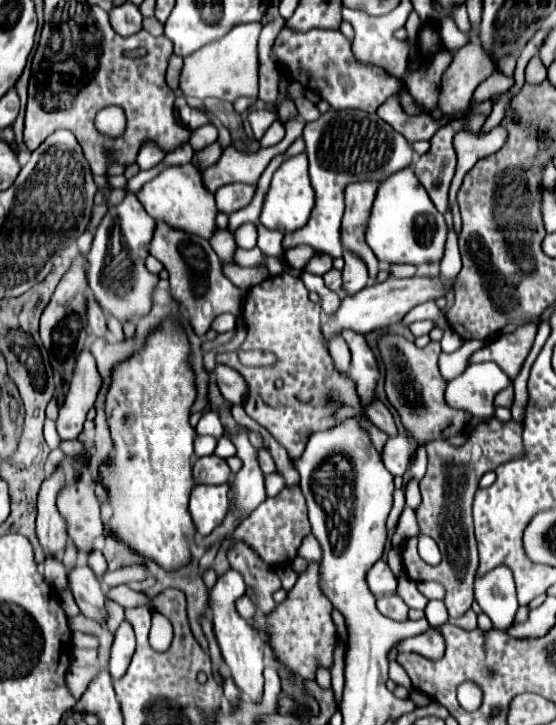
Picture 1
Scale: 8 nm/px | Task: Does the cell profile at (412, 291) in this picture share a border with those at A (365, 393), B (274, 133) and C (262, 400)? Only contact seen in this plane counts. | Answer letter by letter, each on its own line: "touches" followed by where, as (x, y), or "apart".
A: touches (352, 329)
B: apart
C: touches (322, 331)

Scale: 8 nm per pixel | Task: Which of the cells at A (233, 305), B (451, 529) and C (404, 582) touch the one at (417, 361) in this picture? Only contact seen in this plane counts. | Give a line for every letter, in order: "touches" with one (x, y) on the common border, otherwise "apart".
A: apart
B: touches (436, 440)
C: apart

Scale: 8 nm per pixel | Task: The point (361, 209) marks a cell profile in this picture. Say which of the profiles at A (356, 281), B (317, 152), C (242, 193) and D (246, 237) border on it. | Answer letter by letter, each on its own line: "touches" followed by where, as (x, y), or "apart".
A: touches (361, 261)
B: touches (344, 206)
C: apart
D: apart

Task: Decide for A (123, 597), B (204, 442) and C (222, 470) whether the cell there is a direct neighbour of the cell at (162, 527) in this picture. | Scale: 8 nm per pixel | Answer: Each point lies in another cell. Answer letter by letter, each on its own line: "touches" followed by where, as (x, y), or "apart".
A: apart
B: touches (193, 445)
C: touches (192, 467)

